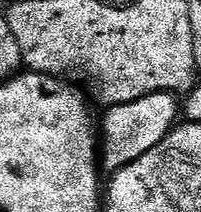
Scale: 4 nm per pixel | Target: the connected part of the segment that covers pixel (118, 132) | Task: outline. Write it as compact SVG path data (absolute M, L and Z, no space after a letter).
M155 93L146 95L134 103L114 105L103 110L104 122L98 125L98 153L102 158L102 165L109 174L116 173L123 165L134 163L146 155L166 135L171 133L177 124L178 101L173 94Z

